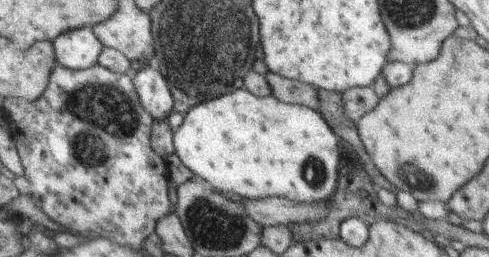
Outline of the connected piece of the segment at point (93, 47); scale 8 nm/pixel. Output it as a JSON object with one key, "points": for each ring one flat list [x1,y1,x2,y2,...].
{"points":[[79,27,61,33,54,41,57,63,68,69,88,69,96,64,103,50,92,28]]}

